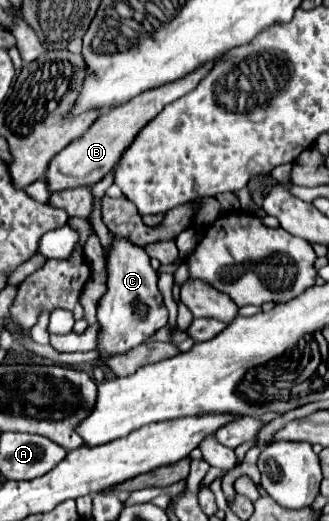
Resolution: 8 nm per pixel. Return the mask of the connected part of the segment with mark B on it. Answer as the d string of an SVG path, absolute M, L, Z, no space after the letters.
M213 62L201 66L199 70L191 72L189 76L185 76L181 80L175 80L173 84L165 84L161 88L153 88L153 92L143 92L141 96L135 96L135 100L129 100L129 104L121 104L121 106L113 108L111 112L103 112L87 128L87 132L81 138L77 138L71 144L67 144L51 160L51 164L49 164L47 172L45 172L45 182L49 186L49 192L59 192L59 190L67 190L67 188L81 188L81 186L93 186L95 182L99 182L105 174L111 172L111 168L121 158L121 152L133 142L137 132L149 120L153 120L163 110L163 106L171 104L173 100L177 100L183 94L191 92L203 80L203 76L209 72L211 66L213 66Z

